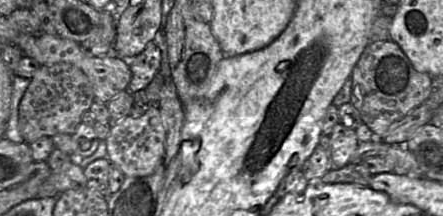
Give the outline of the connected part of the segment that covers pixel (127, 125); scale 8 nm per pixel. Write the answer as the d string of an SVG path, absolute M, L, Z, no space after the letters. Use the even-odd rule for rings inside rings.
M150 105L140 117L128 115L123 120L112 122L106 140L107 157L127 177L145 177L153 174L164 164L166 131L158 105Z

